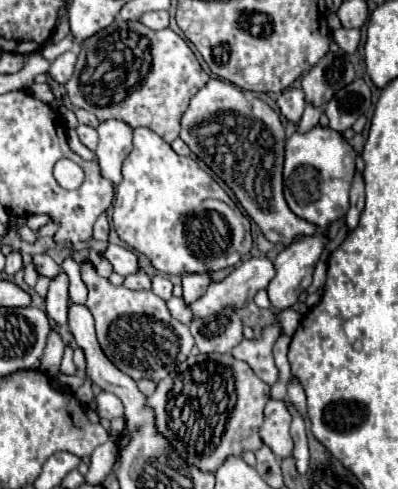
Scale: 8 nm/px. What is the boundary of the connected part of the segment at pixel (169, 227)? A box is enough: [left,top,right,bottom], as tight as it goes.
[113,128,251,274]

